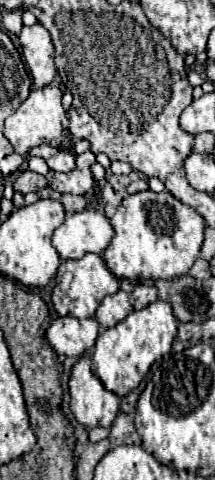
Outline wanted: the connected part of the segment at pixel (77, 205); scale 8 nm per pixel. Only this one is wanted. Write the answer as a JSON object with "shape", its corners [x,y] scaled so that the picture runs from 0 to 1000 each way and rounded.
{"shape":[[[279,404],[270,417],[307,433],[307,442],[372,442],[400,433],[400,413],[391,408],[344,408],[344,404]]]}

